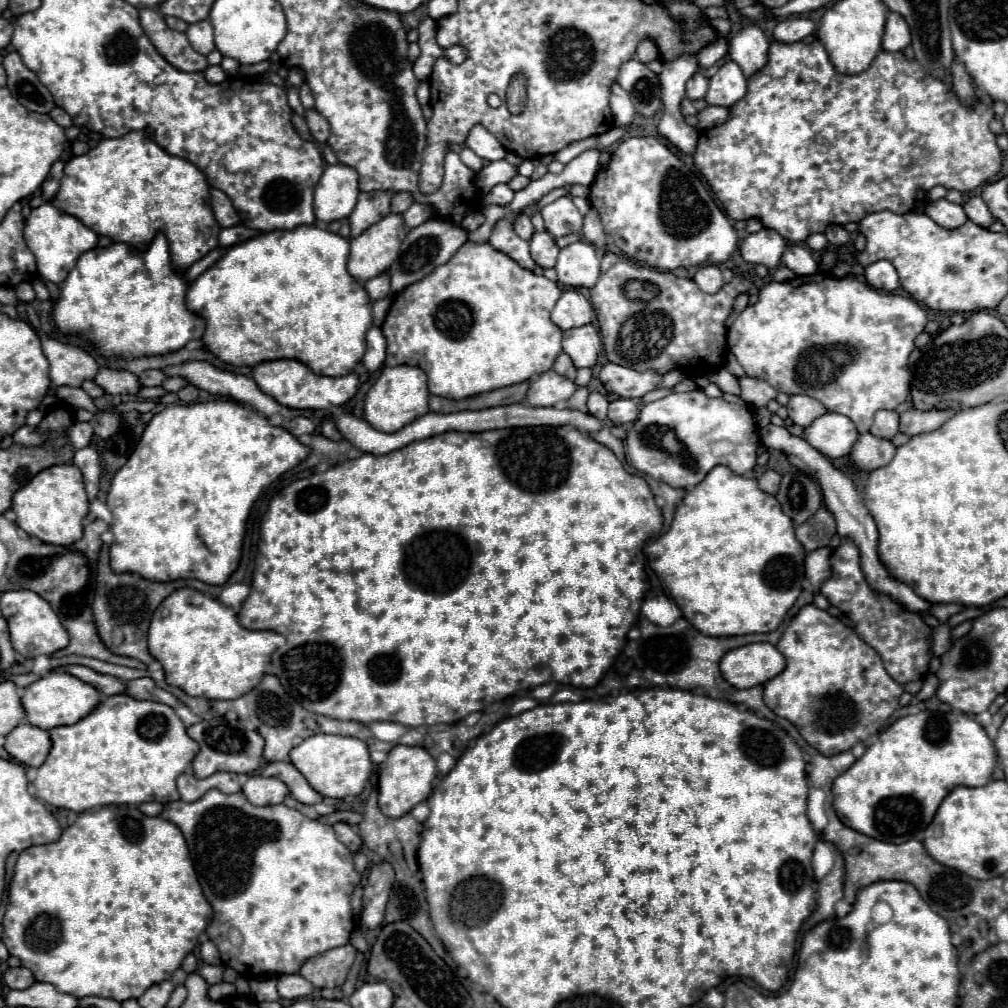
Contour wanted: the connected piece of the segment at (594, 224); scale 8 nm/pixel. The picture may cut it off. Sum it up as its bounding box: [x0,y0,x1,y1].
[583,208,607,250]

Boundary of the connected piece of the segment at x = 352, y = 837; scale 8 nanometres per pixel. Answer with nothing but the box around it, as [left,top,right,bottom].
[333,822,361,854]

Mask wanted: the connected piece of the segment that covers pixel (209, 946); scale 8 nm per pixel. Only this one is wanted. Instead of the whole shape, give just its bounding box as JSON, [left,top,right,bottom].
[201,940,221,964]

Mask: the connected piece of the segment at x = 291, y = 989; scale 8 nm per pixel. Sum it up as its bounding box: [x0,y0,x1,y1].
[277,974,313,998]

